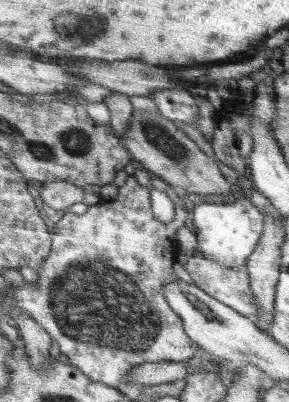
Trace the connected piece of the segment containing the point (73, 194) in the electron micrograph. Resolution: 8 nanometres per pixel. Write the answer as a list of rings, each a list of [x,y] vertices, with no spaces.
[[[64,181],[43,183],[41,186],[41,199],[53,210],[64,212],[77,203],[95,205],[103,202],[100,196],[94,194],[90,189],[77,187]]]

